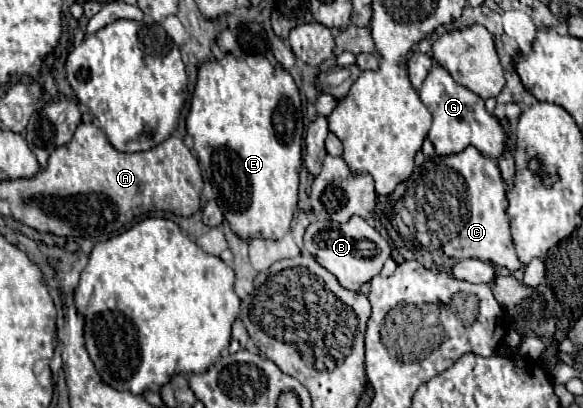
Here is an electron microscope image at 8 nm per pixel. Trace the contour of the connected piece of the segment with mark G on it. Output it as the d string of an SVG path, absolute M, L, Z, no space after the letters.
M433 65L433 69L427 73L421 91L419 91L421 101L427 105L427 109L433 115L433 127L429 129L427 137L435 147L437 155L457 155L463 149L467 149L469 145L473 145L483 157L489 159L499 159L509 143L509 133L505 131L505 127L501 125L501 121L491 115L485 109L485 101L471 93L469 89L465 89L463 85L459 85L445 67L441 65Z

